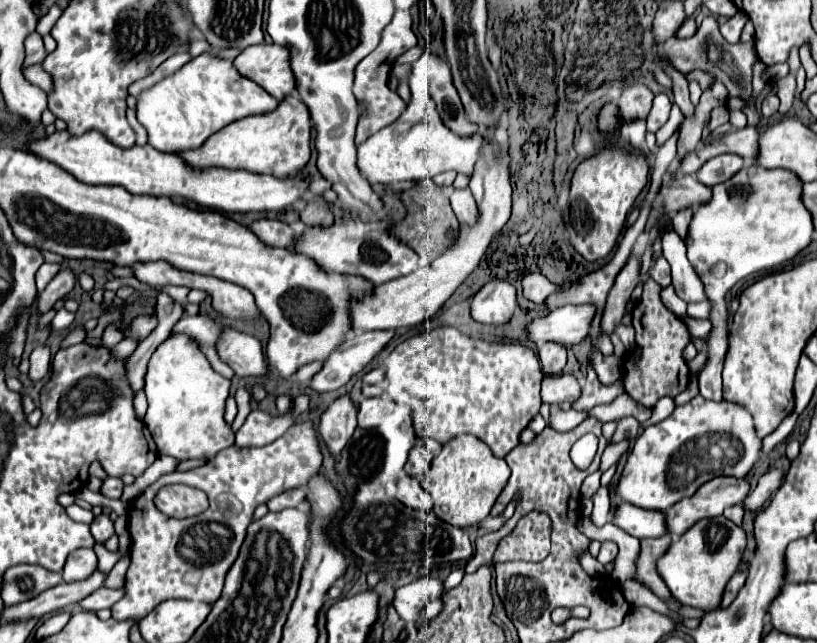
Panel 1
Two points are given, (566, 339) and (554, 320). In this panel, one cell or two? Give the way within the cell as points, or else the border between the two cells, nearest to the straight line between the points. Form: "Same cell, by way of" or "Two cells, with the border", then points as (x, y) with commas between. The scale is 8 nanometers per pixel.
Same cell, by way of (563, 330)

